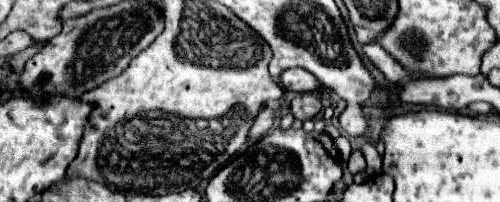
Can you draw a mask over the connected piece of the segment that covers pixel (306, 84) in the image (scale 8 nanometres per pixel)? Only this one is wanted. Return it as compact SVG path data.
M290 68L280 76L280 84L292 92L316 92L322 84L304 68Z

